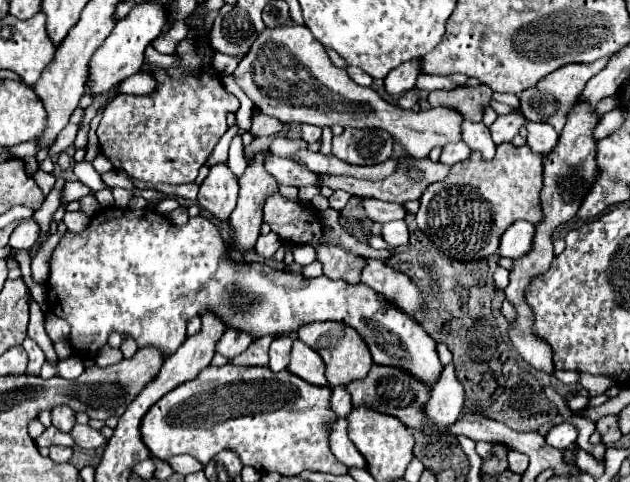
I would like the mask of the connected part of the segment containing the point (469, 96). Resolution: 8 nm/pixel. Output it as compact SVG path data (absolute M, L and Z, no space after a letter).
M478 85L478 87L456 87L450 91L438 89L428 93L428 103L432 107L438 105L448 105L464 115L464 119L472 122L482 120L482 107L492 101L492 89L488 85Z

